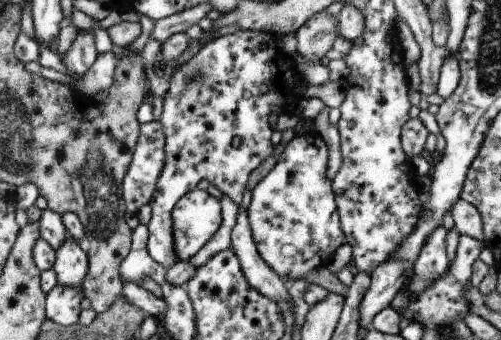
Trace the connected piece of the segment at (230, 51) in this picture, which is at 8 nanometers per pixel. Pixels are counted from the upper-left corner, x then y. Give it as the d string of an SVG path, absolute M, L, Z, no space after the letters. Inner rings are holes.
M237 28L231 34L217 36L209 40L195 55L194 58L184 66L170 73L169 89L163 97L163 112L160 122L164 125L166 135L166 165L160 181L157 182L156 193L148 204L152 207L152 222L150 227L150 238L148 250L153 259L162 266L169 266L179 262L180 257L176 254L175 247L175 225L172 216L173 210L180 199L190 191L197 189L199 181L208 181L217 189L229 197L235 205L241 201L241 194L246 188L248 175L261 161L273 153L274 145L270 144L269 136L273 133L273 111L285 114L286 100L293 100L296 95L281 95L277 99L277 55L279 55L279 43L281 37L259 30L244 30ZM239 139L239 143L234 141Z

